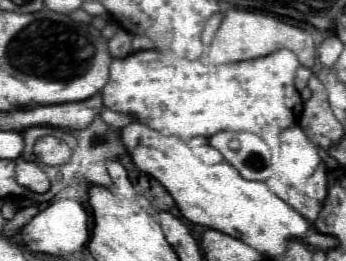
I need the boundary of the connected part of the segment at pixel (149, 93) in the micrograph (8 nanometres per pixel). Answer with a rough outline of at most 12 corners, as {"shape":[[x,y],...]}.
{"shape":[[288,49],[208,65],[162,51],[114,59],[112,111],[162,135],[250,131],[268,189],[294,209],[279,135],[304,109]]}

